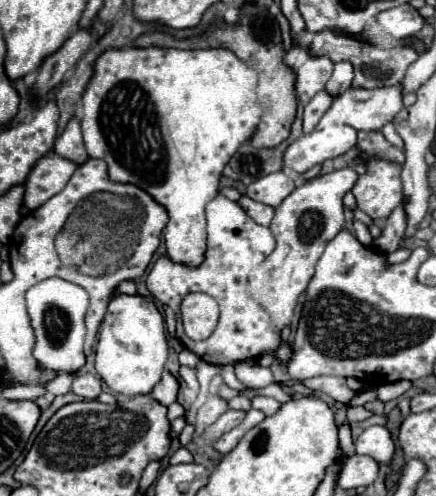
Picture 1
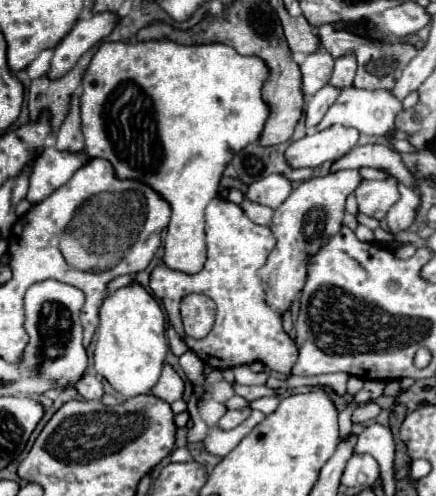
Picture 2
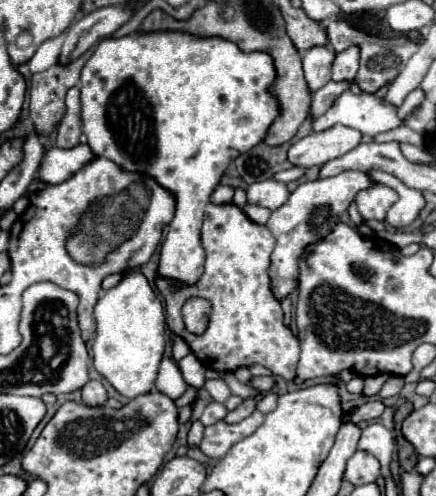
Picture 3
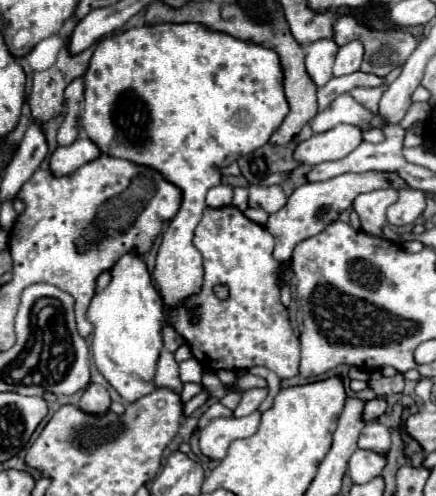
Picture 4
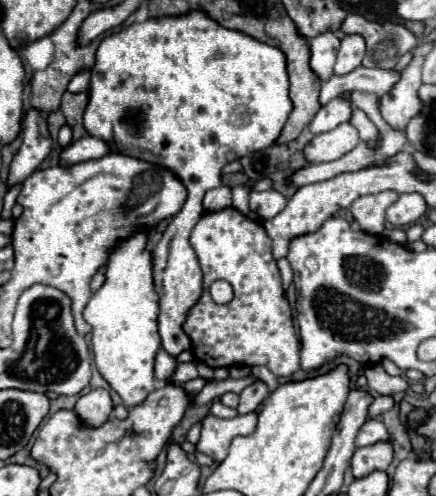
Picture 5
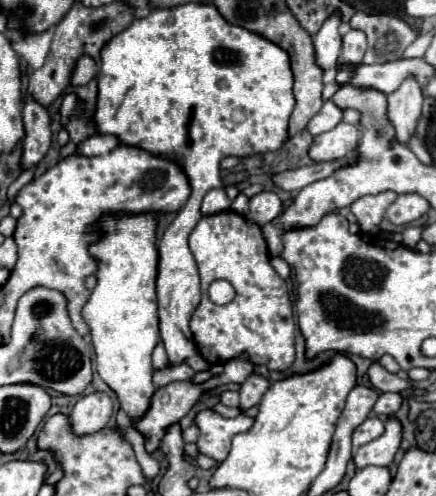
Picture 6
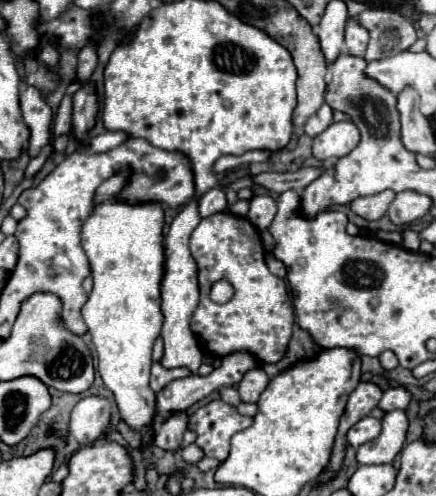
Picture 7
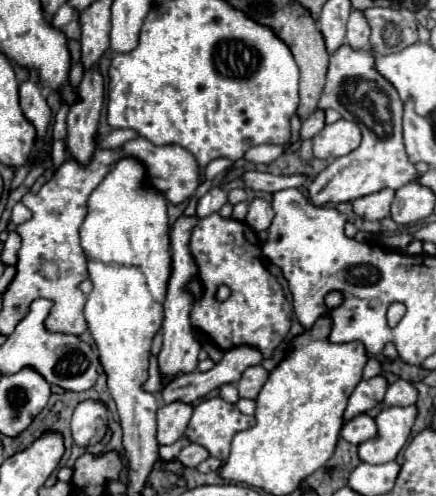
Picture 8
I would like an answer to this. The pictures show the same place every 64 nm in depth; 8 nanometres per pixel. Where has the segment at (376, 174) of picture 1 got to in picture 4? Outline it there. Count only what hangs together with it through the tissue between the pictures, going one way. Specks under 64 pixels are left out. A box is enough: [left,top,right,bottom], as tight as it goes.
[354,188,396,236]

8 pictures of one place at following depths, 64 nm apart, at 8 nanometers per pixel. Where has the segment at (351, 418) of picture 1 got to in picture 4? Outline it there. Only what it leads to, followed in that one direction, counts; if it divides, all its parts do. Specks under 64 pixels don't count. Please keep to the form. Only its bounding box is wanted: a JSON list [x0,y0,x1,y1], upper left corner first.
[362,398,388,422]

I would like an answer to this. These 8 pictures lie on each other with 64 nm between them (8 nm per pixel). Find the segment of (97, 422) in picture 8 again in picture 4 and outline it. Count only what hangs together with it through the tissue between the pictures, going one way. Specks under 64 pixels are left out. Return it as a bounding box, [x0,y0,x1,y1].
[78,384,110,414]

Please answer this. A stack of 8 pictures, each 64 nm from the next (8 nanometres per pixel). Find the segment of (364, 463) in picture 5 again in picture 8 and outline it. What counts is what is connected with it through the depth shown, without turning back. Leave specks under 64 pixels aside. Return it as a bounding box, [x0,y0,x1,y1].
[358,408,416,464]

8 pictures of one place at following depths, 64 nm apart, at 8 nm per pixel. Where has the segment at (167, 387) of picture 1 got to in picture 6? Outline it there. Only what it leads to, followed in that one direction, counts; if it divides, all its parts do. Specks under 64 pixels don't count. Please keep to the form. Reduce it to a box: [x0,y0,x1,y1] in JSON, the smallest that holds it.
[152,342,172,370]

